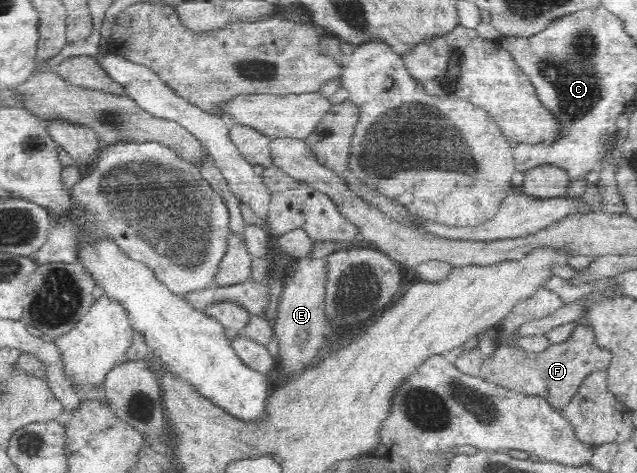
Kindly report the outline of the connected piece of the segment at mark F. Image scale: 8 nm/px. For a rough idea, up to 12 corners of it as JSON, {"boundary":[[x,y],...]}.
{"boundary":[[577,323],[543,352],[513,343],[479,374],[561,410],[611,351]]}

